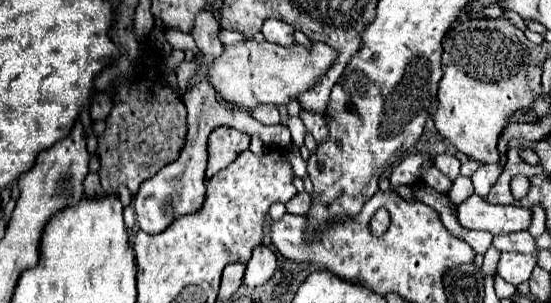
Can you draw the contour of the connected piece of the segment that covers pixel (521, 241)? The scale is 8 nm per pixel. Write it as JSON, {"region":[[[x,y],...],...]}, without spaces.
{"region":[[[529,231],[499,235],[493,239],[493,245],[499,251],[519,251],[519,253],[533,253],[535,251],[535,239],[529,235]]]}

